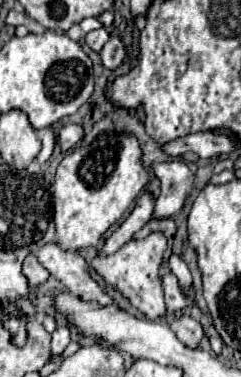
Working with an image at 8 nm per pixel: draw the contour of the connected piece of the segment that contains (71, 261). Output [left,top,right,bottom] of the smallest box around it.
[37,242,117,306]

